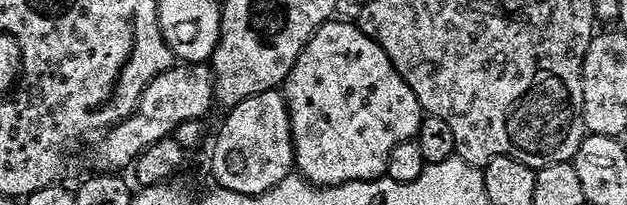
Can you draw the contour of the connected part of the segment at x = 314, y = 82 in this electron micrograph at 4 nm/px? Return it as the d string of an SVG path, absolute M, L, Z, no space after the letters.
M340 17L329 19L312 34L310 41L302 49L302 53L298 53L298 61L294 61L294 69L290 69L290 73L284 78L282 94L288 106L290 129L292 130L292 148L294 149L292 162L300 178L308 180L315 187L333 187L359 179L381 178L386 172L386 161L390 157L390 149L394 149L394 145L405 143L407 139L415 139L420 128L422 108L418 97L414 97L414 89L410 89L410 85L406 85L406 81L402 81L398 69L394 69L390 57L386 57L382 45L378 45L378 41L366 37L366 33L362 33L362 29L355 22L343 23Z

